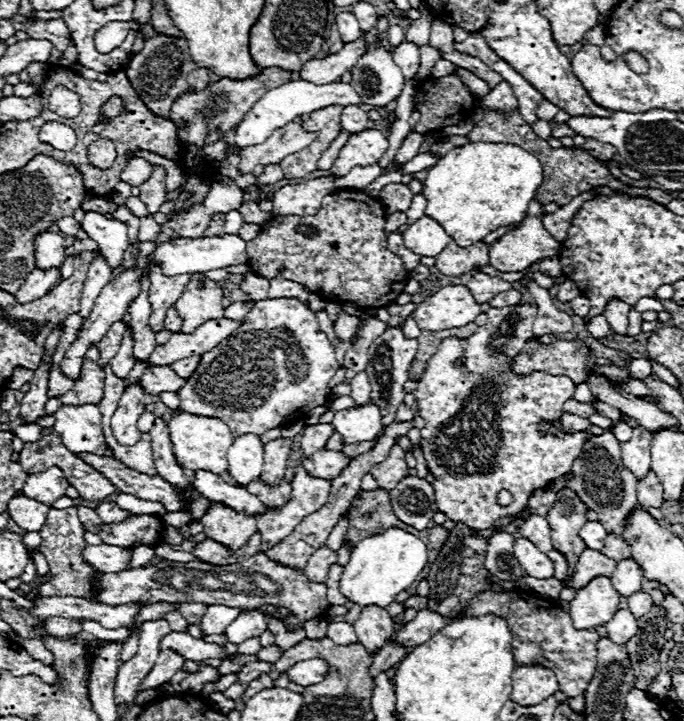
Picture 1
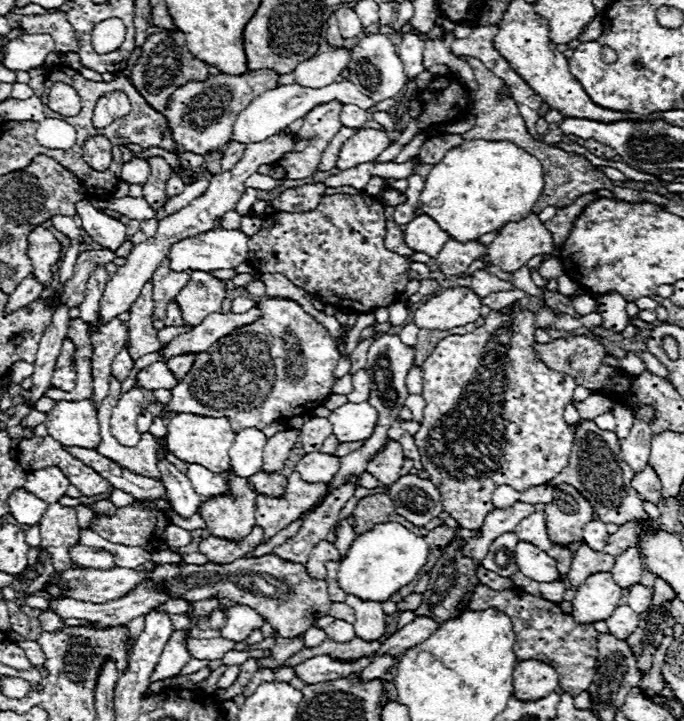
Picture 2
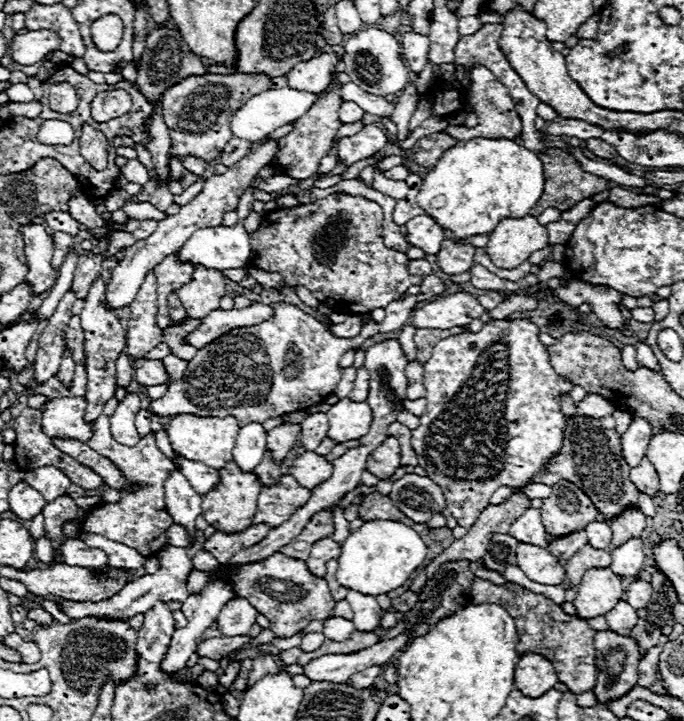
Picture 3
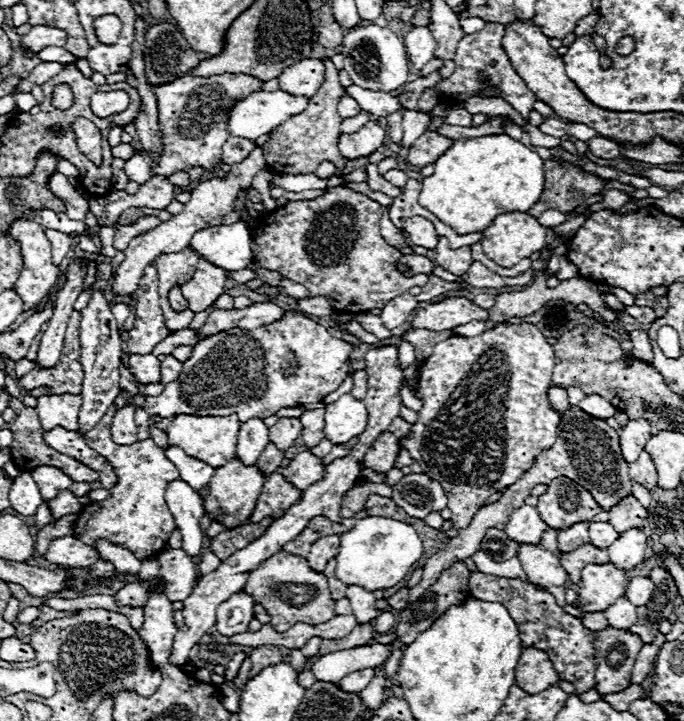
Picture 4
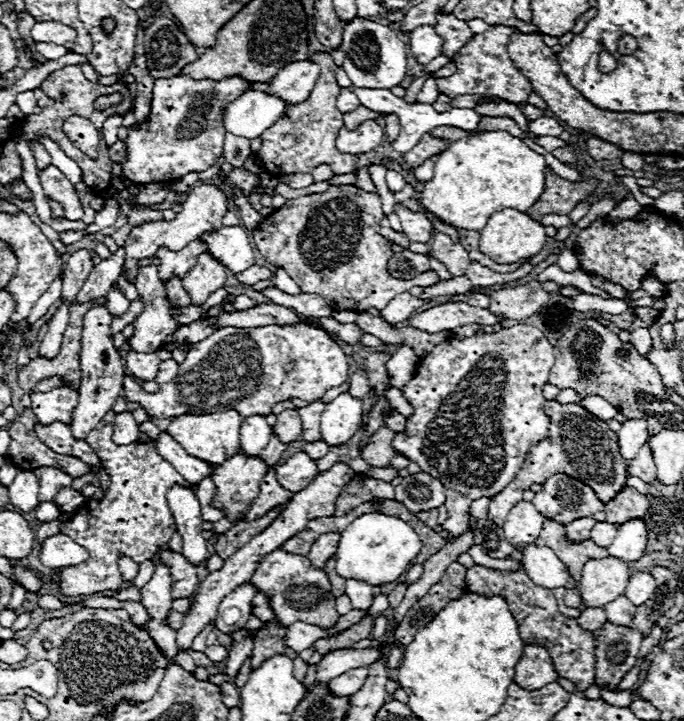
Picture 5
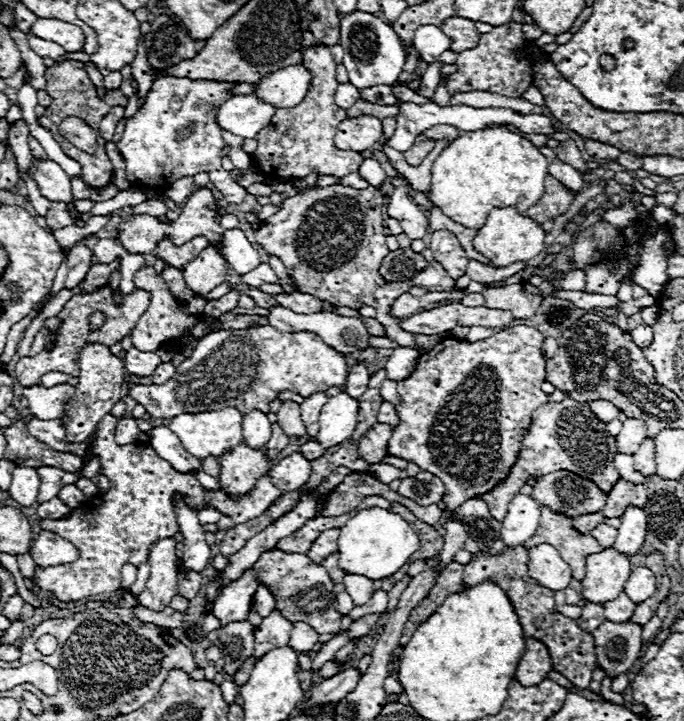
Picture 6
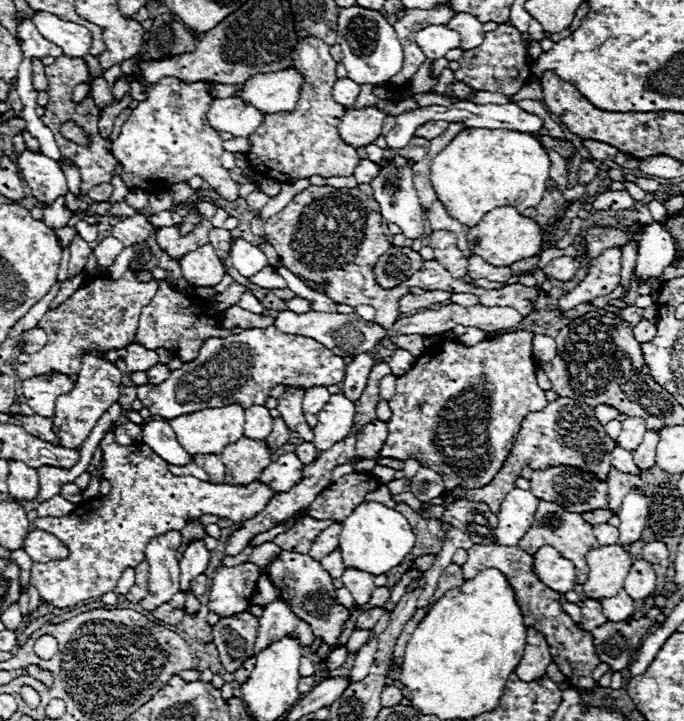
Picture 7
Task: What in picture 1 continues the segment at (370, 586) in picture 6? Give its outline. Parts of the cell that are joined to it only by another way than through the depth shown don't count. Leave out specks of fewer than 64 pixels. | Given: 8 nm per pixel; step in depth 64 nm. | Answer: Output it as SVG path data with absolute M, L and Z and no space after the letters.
M378 606L362 608L362 614L358 622L354 622L354 630L358 634L358 642L366 648L368 654L378 654L384 644L394 638L394 620L386 610L380 610Z

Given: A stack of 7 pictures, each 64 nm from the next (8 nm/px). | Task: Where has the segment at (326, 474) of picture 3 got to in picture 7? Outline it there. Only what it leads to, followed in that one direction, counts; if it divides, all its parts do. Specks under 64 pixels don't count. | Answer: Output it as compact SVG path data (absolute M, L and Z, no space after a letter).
M294 452L282 454L276 462L272 462L262 474L260 474L260 482L272 486L272 490L280 492L280 490L292 490L292 486L296 486L296 482L302 480L302 470L304 464L298 460L298 456Z

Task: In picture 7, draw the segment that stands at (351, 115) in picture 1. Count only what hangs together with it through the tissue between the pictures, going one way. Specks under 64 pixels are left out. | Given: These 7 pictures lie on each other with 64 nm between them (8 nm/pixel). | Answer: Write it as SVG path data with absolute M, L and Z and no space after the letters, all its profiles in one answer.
M342 78L342 80L336 80L334 84L334 90L332 90L332 96L336 102L340 102L342 106L352 106L354 100L358 98L360 94L360 86L356 82L352 82L350 78Z

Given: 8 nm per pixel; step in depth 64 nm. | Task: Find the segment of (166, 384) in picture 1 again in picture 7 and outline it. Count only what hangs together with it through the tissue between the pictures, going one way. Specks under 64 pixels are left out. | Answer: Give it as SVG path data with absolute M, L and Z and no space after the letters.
M136 342L128 346L128 354L124 360L126 360L126 366L130 372L146 372L160 362L158 354L154 350L144 350L144 346L140 346Z

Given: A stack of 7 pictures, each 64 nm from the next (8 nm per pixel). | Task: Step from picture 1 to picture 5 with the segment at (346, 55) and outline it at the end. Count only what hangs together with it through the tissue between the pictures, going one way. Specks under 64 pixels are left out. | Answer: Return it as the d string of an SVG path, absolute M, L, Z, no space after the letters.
M310 60L292 62L284 66L270 80L268 94L276 94L290 104L304 102L312 94L318 76L320 76L320 66L316 62L310 62Z

